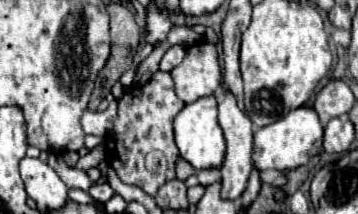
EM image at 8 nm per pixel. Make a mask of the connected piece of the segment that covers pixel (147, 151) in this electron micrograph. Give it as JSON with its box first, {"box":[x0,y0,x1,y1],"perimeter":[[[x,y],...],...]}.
{"box":[105,71,185,195],"perimeter":[[[157,71],[149,83],[127,87],[119,99],[119,115],[111,135],[105,139],[107,165],[113,167],[123,183],[137,185],[145,193],[155,195],[157,189],[175,179],[175,161],[179,149],[173,139],[173,119],[185,107],[185,103],[175,95],[171,73]]]}

